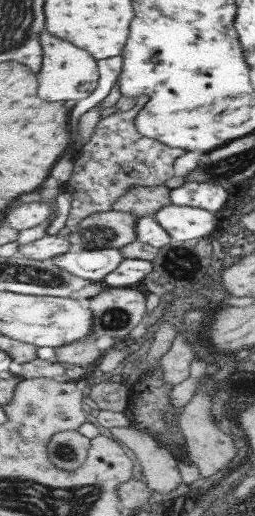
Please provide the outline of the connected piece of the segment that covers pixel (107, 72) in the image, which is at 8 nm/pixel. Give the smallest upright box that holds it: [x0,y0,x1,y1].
[72,56,124,135]

